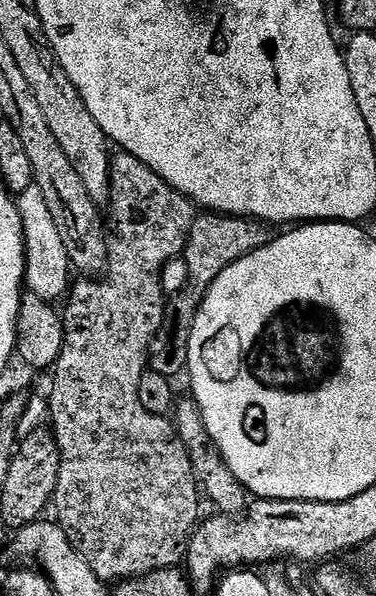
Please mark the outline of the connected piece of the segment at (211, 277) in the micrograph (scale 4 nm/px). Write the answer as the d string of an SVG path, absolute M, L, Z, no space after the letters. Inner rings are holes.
M221 214L195 215L192 226L190 227L190 238L186 242L186 250L184 253L184 259L188 268L188 282L184 286L184 290L180 290L180 294L169 297L168 303L166 304L166 321L162 324L162 331L159 332L150 347L149 371L155 372L156 374L164 374L171 378L177 378L178 375L183 375L186 372L190 331L194 325L196 314L202 305L202 299L208 294L212 282L216 282L216 278L220 278L220 274L224 270L228 270L228 266L232 266L232 262L236 262L240 258L244 258L248 254L260 250L265 244L270 243L271 239L271 225L265 224L263 220L252 220L248 216L223 216Z

